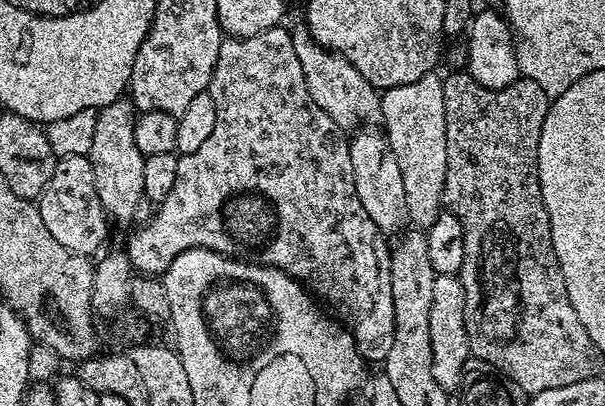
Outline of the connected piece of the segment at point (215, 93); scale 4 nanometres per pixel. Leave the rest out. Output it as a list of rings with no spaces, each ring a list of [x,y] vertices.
[[[278,27],[263,31],[259,35],[222,40],[207,92],[211,95],[211,99],[215,99],[217,112],[215,131],[211,131],[207,143],[203,143],[199,151],[182,153],[178,156],[179,171],[175,175],[175,187],[171,187],[171,195],[167,195],[167,199],[159,203],[159,208],[149,221],[137,227],[137,230],[130,235],[127,252],[134,270],[141,275],[164,275],[173,260],[188,249],[210,249],[216,253],[232,255],[237,259],[248,258],[253,263],[270,265],[272,269],[281,269],[301,282],[314,298],[324,303],[328,312],[348,329],[355,339],[362,361],[384,363],[388,353],[391,352],[391,342],[395,340],[395,303],[391,299],[391,263],[389,262],[391,249],[388,244],[385,246],[386,234],[375,227],[363,203],[359,203],[359,195],[355,191],[355,179],[351,171],[351,155],[346,134],[331,119],[331,115],[327,115],[327,111],[323,111],[323,107],[319,107],[319,103],[311,99],[311,91],[307,91],[307,79],[303,79],[303,67],[299,64],[299,55],[295,55],[292,32],[288,28],[285,30],[285,27]]]

